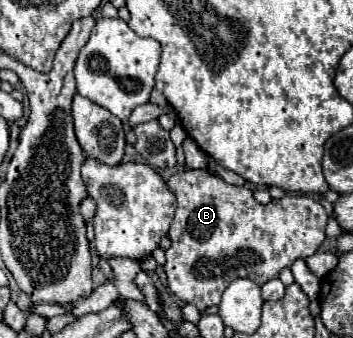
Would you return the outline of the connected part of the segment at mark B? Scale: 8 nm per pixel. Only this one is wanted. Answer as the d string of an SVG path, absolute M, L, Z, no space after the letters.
M183 170L173 174L167 180L169 190L177 196L177 212L169 228L171 246L165 250L163 270L167 274L169 290L197 306L199 312L205 312L209 306L221 302L223 290L235 278L249 278L257 284L265 284L271 278L279 276L279 270L291 266L297 258L309 258L325 240L327 212L325 208L305 194L287 194L281 200L271 200L269 204L259 204L253 198L253 192L247 186L231 186L219 176L211 176L207 170Z

